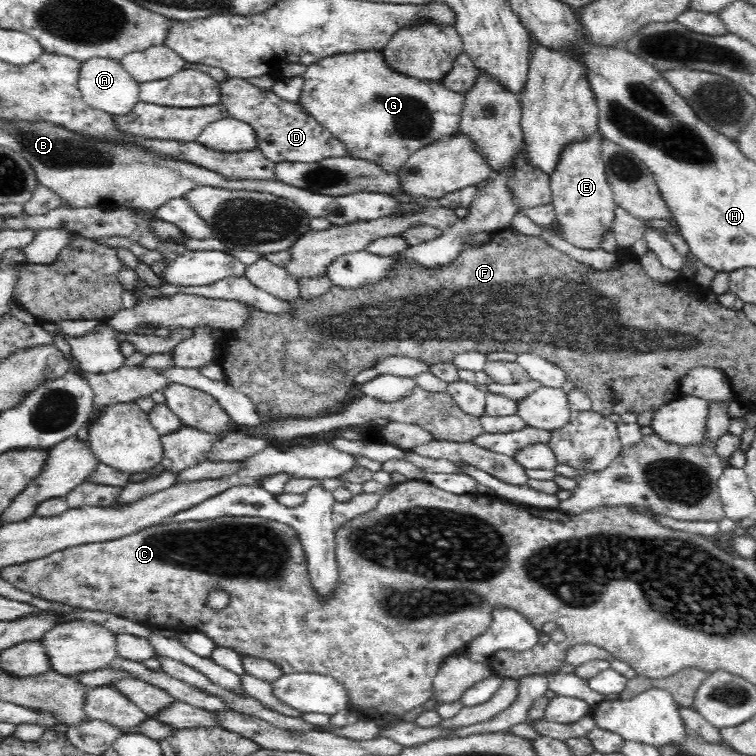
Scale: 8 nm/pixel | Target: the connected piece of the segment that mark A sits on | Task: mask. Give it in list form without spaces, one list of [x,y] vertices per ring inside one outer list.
[[[96,57],[81,63],[78,90],[84,102],[98,110],[122,116],[132,112],[132,108],[140,102],[140,83],[121,65],[119,61]]]

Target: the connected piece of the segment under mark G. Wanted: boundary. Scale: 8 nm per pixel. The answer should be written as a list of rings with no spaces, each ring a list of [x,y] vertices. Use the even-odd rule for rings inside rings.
[[[372,49],[369,51],[356,51],[327,56],[326,58],[309,64],[303,72],[303,77],[304,84],[302,94],[299,96],[299,103],[320,124],[322,124],[323,127],[326,127],[326,129],[328,129],[334,137],[338,138],[338,140],[342,141],[342,143],[346,145],[346,149],[348,149],[349,154],[352,157],[376,162],[376,164],[387,172],[397,172],[402,166],[404,166],[404,164],[406,164],[412,154],[418,152],[419,148],[422,148],[435,140],[448,138],[448,136],[456,134],[459,131],[461,112],[465,101],[464,95],[446,88],[440,81],[422,80],[394,71],[394,69],[390,68],[390,65],[386,63],[386,59],[384,59],[382,51]]]

